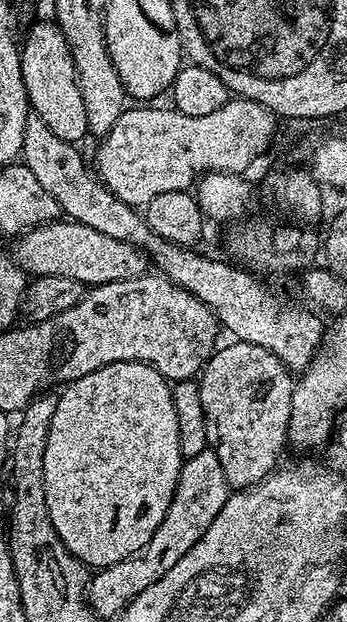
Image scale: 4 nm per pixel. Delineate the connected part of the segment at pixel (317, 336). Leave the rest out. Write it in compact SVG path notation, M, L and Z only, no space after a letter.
M30 110L27 126L23 126L20 159L27 170L35 174L39 186L43 186L43 190L47 190L47 194L59 202L62 213L68 219L83 226L91 226L91 230L99 230L99 234L119 238L119 242L131 242L131 246L141 249L160 275L166 276L172 284L187 290L199 298L199 302L207 305L217 315L224 331L226 328L233 335L230 337L263 346L263 350L271 350L294 374L300 374L309 367L309 362L317 355L327 331L326 325L321 325L320 318L316 316L316 311L308 307L300 308L299 305L276 296L271 289L257 281L260 279L252 271L236 263L233 265L223 260L212 260L201 252L193 252L197 250L192 247L159 238L159 234L147 226L144 215L134 205L123 202L101 183L91 171L90 165L89 168L85 165L84 158L77 150L77 144L69 144L63 138L58 138L47 127L47 122L43 122L39 114Z

